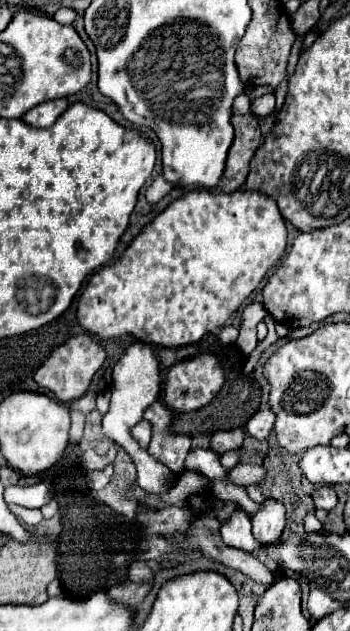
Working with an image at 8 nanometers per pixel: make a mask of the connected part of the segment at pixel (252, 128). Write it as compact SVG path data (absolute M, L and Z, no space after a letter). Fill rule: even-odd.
M253 114L233 116L231 126L235 130L235 138L227 156L223 178L217 186L217 190L225 190L225 192L233 192L239 186L243 186L249 172L249 162L261 142L259 124Z

